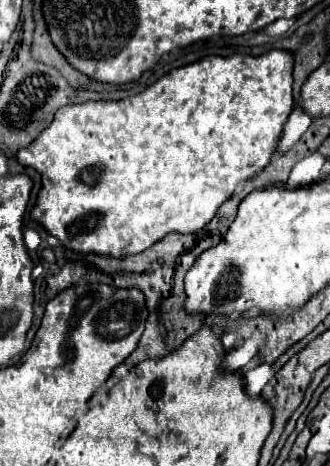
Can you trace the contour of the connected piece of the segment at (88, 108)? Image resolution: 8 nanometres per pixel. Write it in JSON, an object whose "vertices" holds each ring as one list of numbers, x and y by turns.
{"vertices":[[272,49,260,57,240,55,234,53,230,57,218,57,210,55,196,63,190,63,186,67,172,69,162,79,152,83,142,93,118,99,118,101,86,101,80,105,68,105,64,109,58,109,52,125,40,133,40,137,26,149,18,151,18,161,26,167,34,167,42,173,42,191,38,193,38,201,32,209,32,219,38,221,48,229,50,235,60,239,68,249,80,251,80,253,98,253,98,255,112,255,112,257,124,257,124,255,136,255,152,247,156,241,160,241,168,233,196,233,208,225,208,221,218,213,218,209,232,197,232,193,252,175,262,171,274,157,280,145,280,137,284,131,284,125,288,121,288,115,294,109,294,53,292,51,278,51]]}

